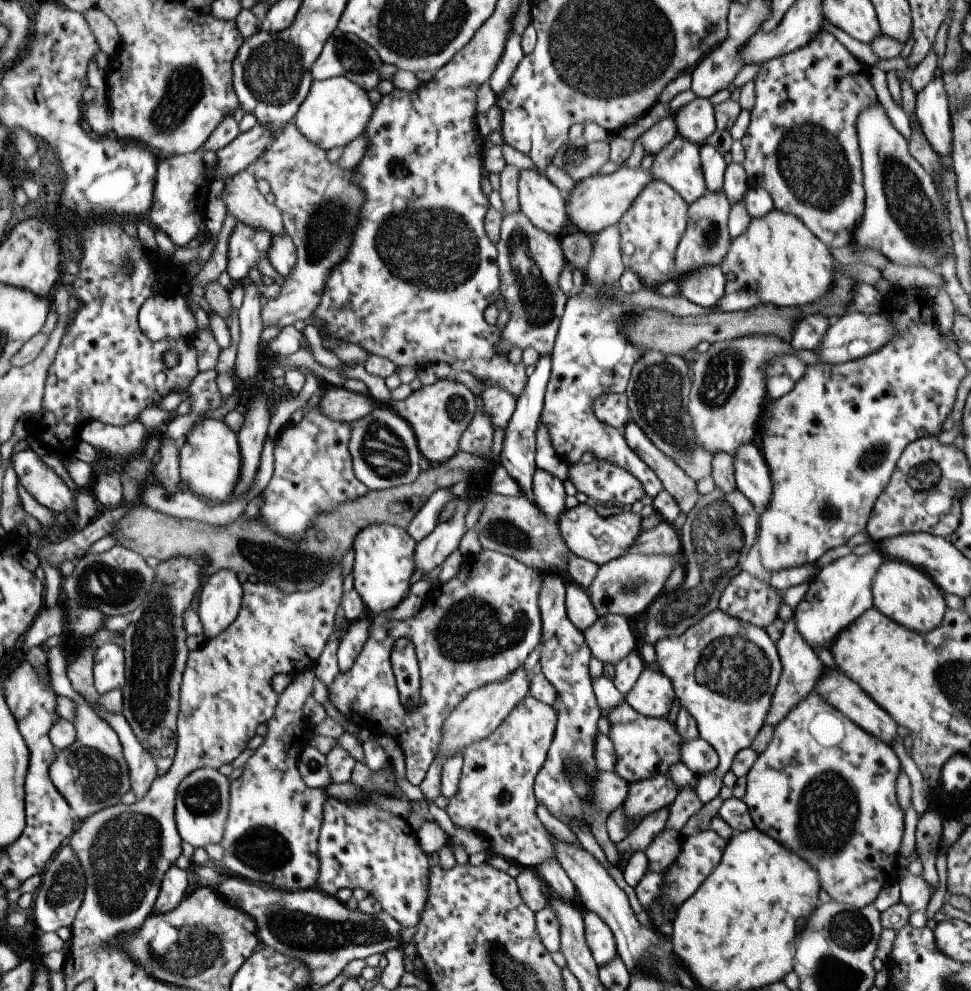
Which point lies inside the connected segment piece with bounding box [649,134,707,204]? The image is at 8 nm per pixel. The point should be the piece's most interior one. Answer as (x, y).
(677, 164)

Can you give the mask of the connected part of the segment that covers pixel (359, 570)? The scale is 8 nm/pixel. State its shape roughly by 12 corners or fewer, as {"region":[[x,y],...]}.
{"region":[[373,523],[352,542],[352,588],[367,613],[409,594],[416,542]]}

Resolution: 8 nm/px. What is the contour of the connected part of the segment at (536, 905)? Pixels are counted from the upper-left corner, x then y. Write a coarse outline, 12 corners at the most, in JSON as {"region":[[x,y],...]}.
{"region":[[534,868],[514,878],[524,905],[535,914],[548,904],[549,888]]}

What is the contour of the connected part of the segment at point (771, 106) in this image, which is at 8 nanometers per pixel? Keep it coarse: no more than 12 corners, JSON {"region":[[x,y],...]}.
{"region":[[830,32],[761,63],[747,184],[828,249],[864,209],[870,68]]}

